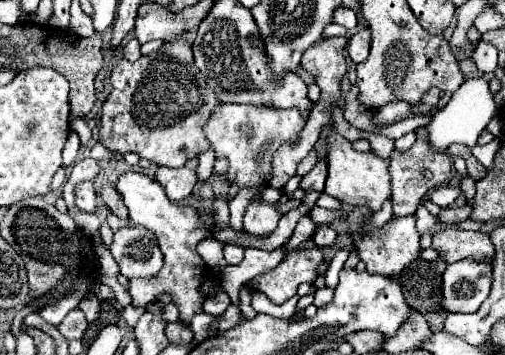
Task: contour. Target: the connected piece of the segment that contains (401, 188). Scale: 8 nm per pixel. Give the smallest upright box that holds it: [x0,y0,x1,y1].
[390,133,452,217]

